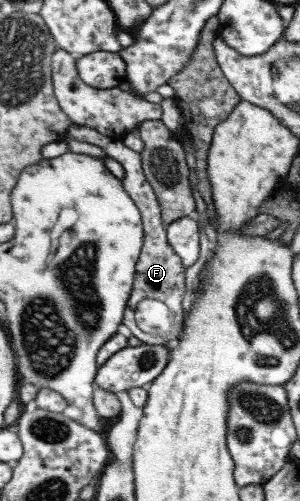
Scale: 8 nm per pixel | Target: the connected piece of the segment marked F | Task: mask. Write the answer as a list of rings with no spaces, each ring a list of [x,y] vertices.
[[[70,124],[66,131],[66,140],[77,140],[85,142],[97,147],[102,155],[114,159],[121,167],[123,167],[124,176],[120,181],[126,194],[131,198],[134,206],[137,208],[142,222],[143,240],[140,253],[138,254],[135,264],[135,278],[129,291],[127,306],[135,306],[139,300],[143,298],[151,298],[151,300],[159,300],[163,302],[171,312],[173,312],[173,334],[171,340],[175,341],[179,336],[179,332],[183,329],[183,310],[181,309],[181,296],[185,292],[185,268],[181,266],[180,258],[173,252],[171,246],[166,239],[165,224],[162,222],[155,198],[154,190],[151,185],[145,182],[145,176],[141,170],[141,160],[139,153],[133,152],[129,148],[123,146],[121,140],[113,141],[106,138],[95,130],[87,127]]]

